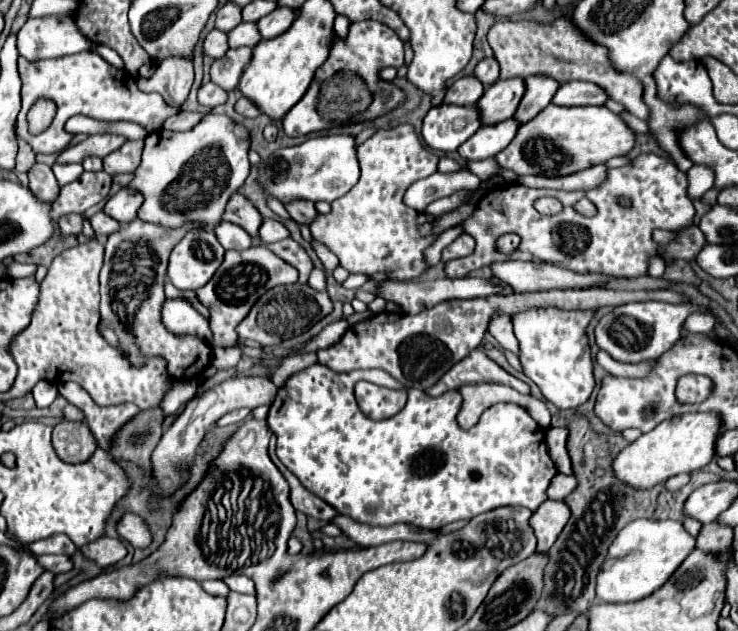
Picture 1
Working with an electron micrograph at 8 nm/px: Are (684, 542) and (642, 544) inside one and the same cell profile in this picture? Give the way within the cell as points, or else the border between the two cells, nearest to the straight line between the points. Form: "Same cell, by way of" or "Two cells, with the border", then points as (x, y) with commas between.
Same cell, by way of (663, 544)

